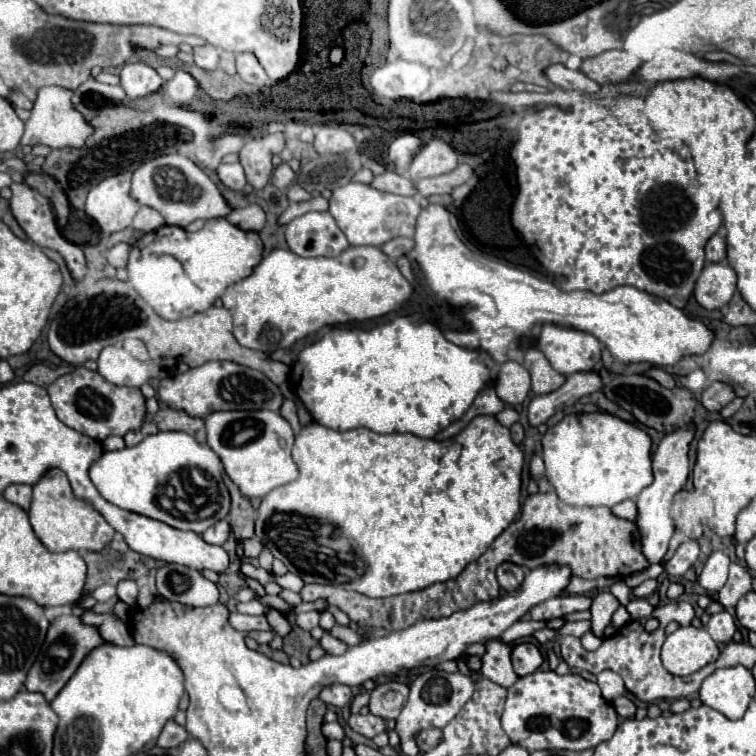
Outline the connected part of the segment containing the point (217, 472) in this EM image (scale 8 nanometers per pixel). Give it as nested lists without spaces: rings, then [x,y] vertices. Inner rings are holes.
[[[158,432],[132,448],[104,452],[90,466],[90,480],[110,504],[196,534],[206,532],[218,520],[226,518],[230,510],[230,494],[222,480],[220,458],[186,432]],[[192,468],[198,468],[206,480],[198,488],[190,478]]]

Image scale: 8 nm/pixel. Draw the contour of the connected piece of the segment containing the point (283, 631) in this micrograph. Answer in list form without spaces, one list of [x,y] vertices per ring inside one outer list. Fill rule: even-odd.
[[[270,608],[266,616],[268,616],[268,622],[272,624],[276,634],[280,634],[280,636],[288,636],[290,634],[292,626],[290,626],[290,620],[288,620],[288,616],[284,612],[280,612],[276,608]]]

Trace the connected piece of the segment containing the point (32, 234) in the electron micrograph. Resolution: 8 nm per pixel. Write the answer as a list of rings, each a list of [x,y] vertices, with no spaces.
[[[12,184],[10,190],[12,190],[10,210],[12,210],[14,218],[18,220],[20,228],[26,232],[28,240],[32,240],[32,242],[38,244],[40,248],[58,250],[58,252],[64,256],[64,260],[68,262],[68,268],[70,268],[72,276],[74,276],[76,280],[82,278],[82,276],[86,274],[86,260],[84,260],[84,254],[82,254],[82,250],[80,250],[76,244],[68,242],[68,240],[58,232],[58,226],[56,226],[56,220],[54,220],[54,214],[52,214],[52,208],[50,208],[48,200],[46,200],[40,192],[36,192],[34,188],[28,188],[26,184]]]

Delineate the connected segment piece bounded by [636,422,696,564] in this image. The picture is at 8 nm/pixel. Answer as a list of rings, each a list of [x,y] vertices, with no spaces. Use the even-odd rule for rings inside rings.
[[[692,422],[684,428],[678,428],[670,434],[664,434],[664,438],[660,440],[660,444],[652,456],[654,482],[636,496],[636,504],[638,504],[638,522],[636,524],[640,528],[644,556],[648,558],[650,564],[660,562],[668,550],[668,542],[674,532],[674,520],[670,516],[672,498],[676,492],[680,492],[684,488],[684,484],[688,480],[688,474],[690,474],[688,452],[690,452],[690,442],[694,440],[694,434],[696,434],[696,426]]]

